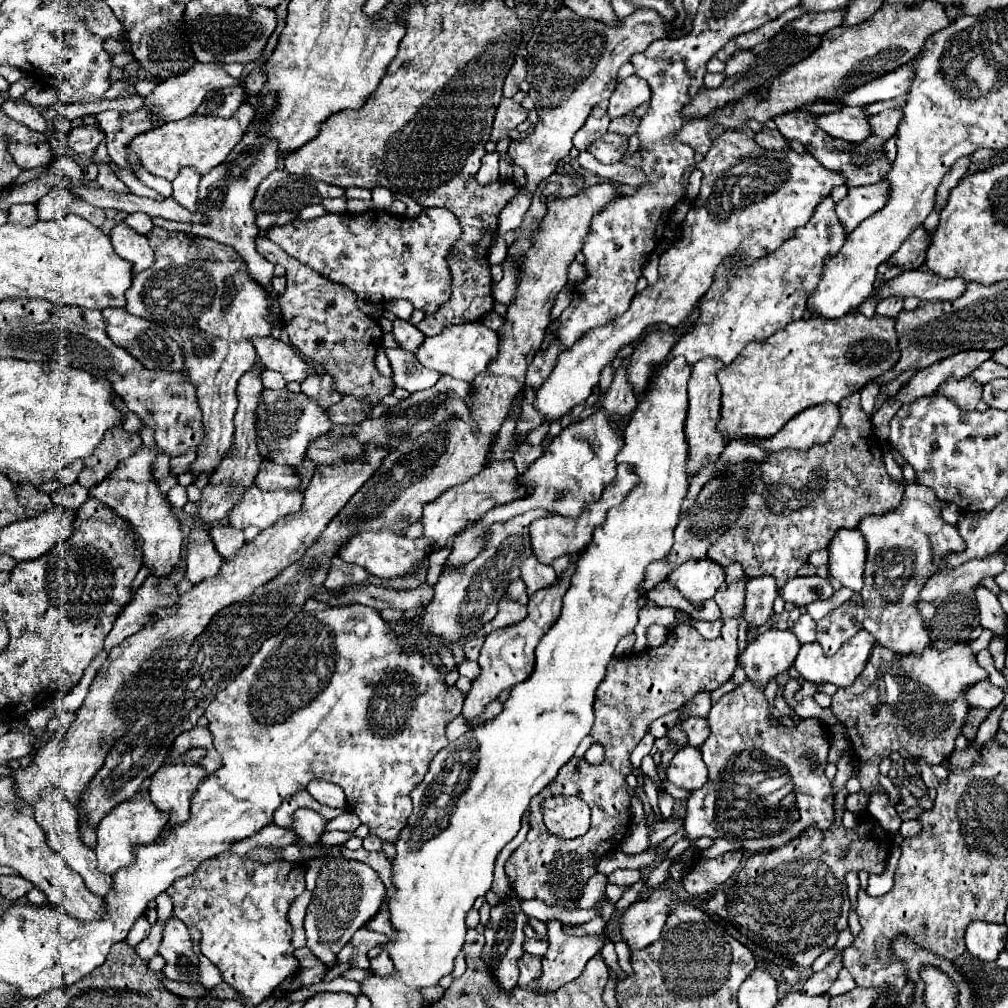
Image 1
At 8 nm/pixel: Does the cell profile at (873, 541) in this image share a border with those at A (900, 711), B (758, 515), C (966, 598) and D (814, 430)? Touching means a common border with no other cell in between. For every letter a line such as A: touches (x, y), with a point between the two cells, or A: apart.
A: touches (900, 653)
B: touches (884, 512)
C: touches (926, 625)
D: apart

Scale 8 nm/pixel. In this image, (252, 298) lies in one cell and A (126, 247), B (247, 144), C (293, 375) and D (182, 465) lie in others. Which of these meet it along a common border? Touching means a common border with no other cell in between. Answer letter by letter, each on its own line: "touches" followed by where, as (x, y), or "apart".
A: touches (153, 255)
B: touches (239, 257)
C: touches (254, 345)
D: touches (194, 459)

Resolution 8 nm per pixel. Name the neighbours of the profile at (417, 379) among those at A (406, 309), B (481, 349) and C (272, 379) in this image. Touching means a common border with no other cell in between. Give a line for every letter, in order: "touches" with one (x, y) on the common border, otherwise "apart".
A: apart
B: touches (425, 366)
C: apart

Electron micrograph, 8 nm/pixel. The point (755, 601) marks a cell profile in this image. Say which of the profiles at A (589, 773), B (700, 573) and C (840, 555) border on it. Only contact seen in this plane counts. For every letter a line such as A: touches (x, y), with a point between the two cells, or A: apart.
A: touches (744, 598)
B: apart
C: apart

